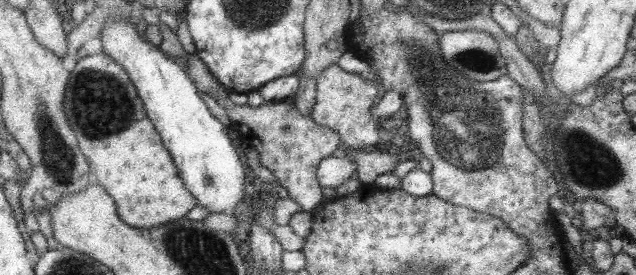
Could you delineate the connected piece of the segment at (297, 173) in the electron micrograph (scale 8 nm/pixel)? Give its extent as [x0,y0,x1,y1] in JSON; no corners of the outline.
[184,53,339,212]

